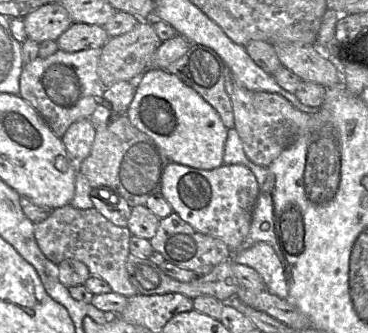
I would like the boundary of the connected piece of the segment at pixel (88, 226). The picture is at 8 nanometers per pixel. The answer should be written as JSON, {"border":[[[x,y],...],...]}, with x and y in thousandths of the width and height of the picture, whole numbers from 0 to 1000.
{"border":[[[188,613],[141,631],[122,661],[92,670],[90,688],[109,751],[136,784],[155,796],[179,778],[220,784],[247,829],[288,844],[304,877],[340,892],[380,883],[353,847],[342,814],[359,709],[345,682],[310,676],[253,622],[212,628]]]}

